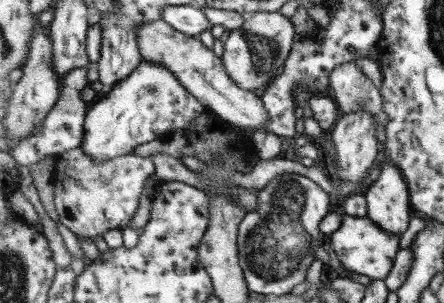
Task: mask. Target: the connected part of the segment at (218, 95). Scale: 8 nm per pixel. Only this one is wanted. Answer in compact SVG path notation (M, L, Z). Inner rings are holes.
M163 18L144 24L138 30L138 37L143 59L172 69L180 83L201 100L208 112L218 113L236 128L252 128L253 133L266 131L266 124L270 117L261 95L240 87L226 70L222 57L216 56L214 50L206 48L198 38L190 37L172 28Z

